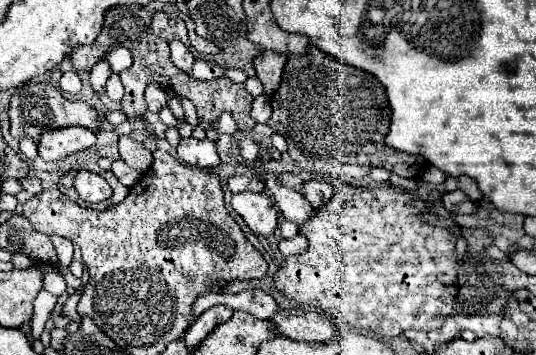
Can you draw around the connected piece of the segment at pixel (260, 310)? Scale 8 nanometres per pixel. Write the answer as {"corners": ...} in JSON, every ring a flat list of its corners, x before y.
{"corners":[[244,290,238,294,212,294,212,292,208,292,208,294,202,294,202,298,194,302,192,322,204,310,208,310,212,304,226,304,228,308,248,312,258,320,268,320,278,310,278,304,274,302,274,298,262,290]]}

